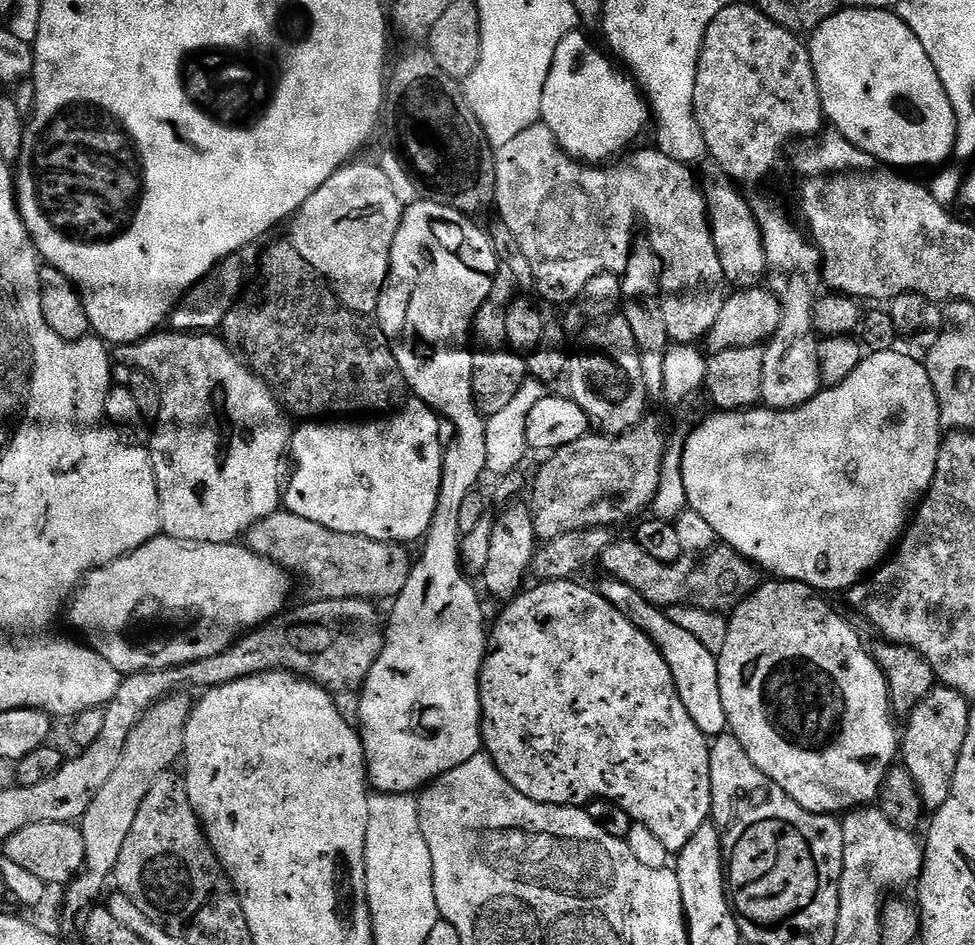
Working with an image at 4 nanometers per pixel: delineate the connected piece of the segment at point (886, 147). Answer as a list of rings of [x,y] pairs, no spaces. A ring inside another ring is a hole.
[[[841,10],[811,33],[810,51],[827,123],[854,146],[897,170],[936,170],[953,159],[956,150],[954,106],[950,106],[950,98],[946,98],[942,78],[938,78],[934,62],[930,62],[930,54],[926,54],[914,30],[910,30],[895,11]]]

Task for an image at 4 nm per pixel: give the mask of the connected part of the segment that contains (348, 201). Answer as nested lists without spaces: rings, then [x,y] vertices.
[[[349,162],[340,168],[335,174],[328,179],[325,184],[318,186],[318,190],[314,190],[314,194],[310,194],[310,198],[306,198],[306,202],[297,210],[295,216],[291,217],[292,236],[290,235],[290,243],[294,246],[294,250],[298,250],[298,254],[302,254],[302,258],[306,258],[306,262],[310,262],[310,266],[314,266],[314,270],[318,270],[318,274],[322,274],[324,279],[331,284],[332,289],[336,291],[336,296],[344,305],[355,312],[365,314],[375,313],[376,307],[380,305],[380,295],[384,289],[384,283],[388,281],[388,271],[390,270],[390,254],[394,246],[394,238],[398,234],[398,226],[404,217],[406,205],[400,201],[398,194],[394,194],[394,186],[390,186],[390,178],[386,178],[386,174],[380,169],[379,163],[373,164],[356,164],[357,162]]]

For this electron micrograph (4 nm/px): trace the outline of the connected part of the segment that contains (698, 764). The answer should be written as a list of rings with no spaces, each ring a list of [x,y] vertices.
[[[545,580],[537,583],[537,588],[529,587],[521,591],[515,600],[503,605],[504,613],[500,621],[490,628],[490,647],[484,658],[480,671],[480,709],[482,710],[482,748],[486,755],[498,766],[502,778],[518,790],[518,794],[526,794],[526,798],[534,798],[534,802],[557,804],[570,808],[584,808],[593,800],[610,800],[622,806],[630,818],[642,826],[646,826],[666,846],[669,854],[679,854],[698,834],[703,824],[709,823],[712,814],[712,787],[710,786],[710,747],[709,737],[694,726],[694,718],[686,714],[686,706],[678,698],[678,690],[674,686],[674,678],[670,674],[670,666],[666,666],[666,658],[650,642],[650,638],[642,630],[638,630],[622,613],[614,610],[610,602],[600,595],[595,587],[583,588],[571,580]]]

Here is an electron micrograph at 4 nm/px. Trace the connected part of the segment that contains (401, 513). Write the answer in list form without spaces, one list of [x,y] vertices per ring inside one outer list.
[[[409,399],[395,414],[387,418],[368,418],[365,424],[352,424],[356,422],[304,422],[293,431],[290,445],[290,456],[296,459],[296,469],[292,472],[292,477],[287,477],[286,487],[282,492],[282,504],[285,509],[298,518],[310,518],[310,522],[318,522],[326,526],[326,530],[338,530],[338,534],[358,534],[362,538],[374,538],[382,542],[392,542],[394,544],[411,545],[411,540],[419,541],[427,536],[428,528],[434,518],[434,510],[438,506],[438,494],[440,493],[440,483],[442,482],[442,470],[444,469],[444,449],[445,441],[440,441],[440,428],[436,425],[438,421],[437,413],[422,400]]]

